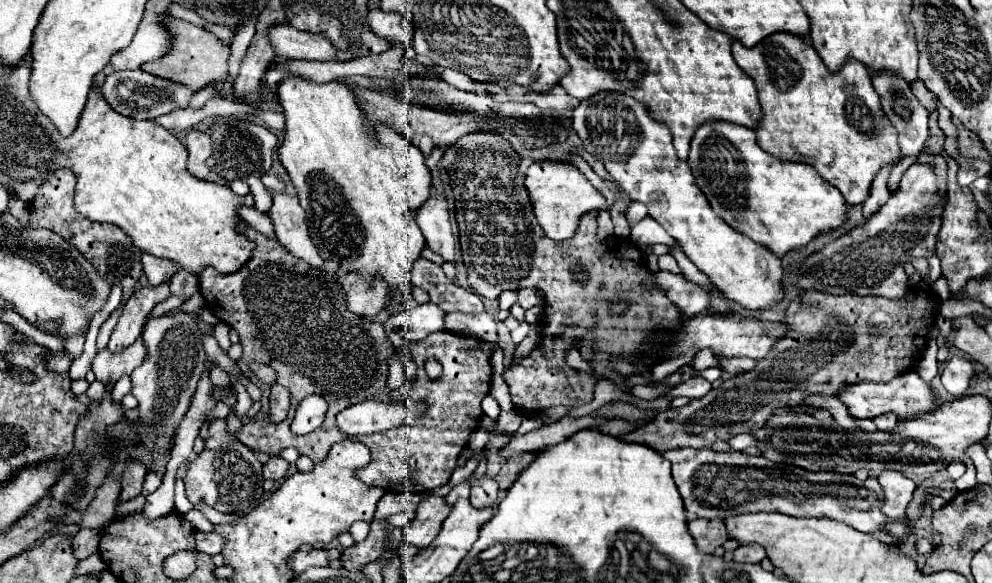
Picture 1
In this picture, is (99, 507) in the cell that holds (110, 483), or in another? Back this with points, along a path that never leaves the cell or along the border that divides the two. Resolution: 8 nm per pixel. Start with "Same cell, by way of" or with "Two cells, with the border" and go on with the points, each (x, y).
Same cell, by way of (108, 497)

